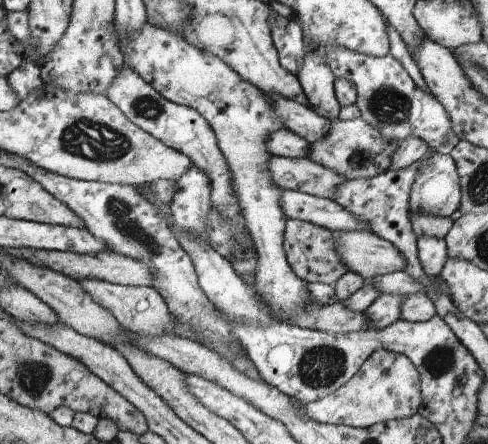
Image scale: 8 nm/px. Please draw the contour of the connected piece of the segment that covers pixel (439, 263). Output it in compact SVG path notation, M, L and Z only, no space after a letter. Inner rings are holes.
M417 236L417 253L429 277L438 277L449 257L446 241L431 236Z

